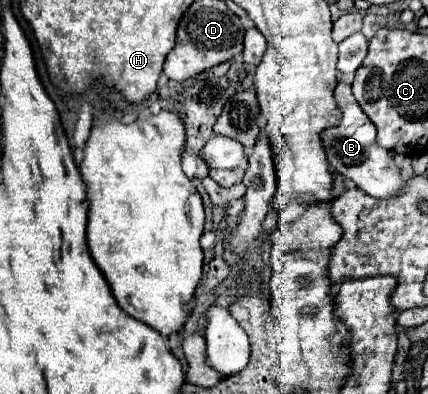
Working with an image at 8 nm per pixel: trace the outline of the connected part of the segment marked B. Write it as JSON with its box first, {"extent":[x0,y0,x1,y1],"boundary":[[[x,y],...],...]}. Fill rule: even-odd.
{"extent":[322,82,406,198],"boundary":[[[338,82],[334,88],[334,100],[342,114],[340,122],[336,126],[328,126],[322,132],[322,144],[324,144],[324,152],[326,152],[330,166],[338,174],[350,178],[358,188],[362,188],[366,194],[370,194],[374,198],[394,196],[404,186],[406,180],[400,176],[400,172],[392,160],[392,152],[378,146],[376,128],[374,128],[372,120],[368,120],[368,116],[364,116],[364,110],[360,108],[360,104],[356,104],[350,84]]]}

